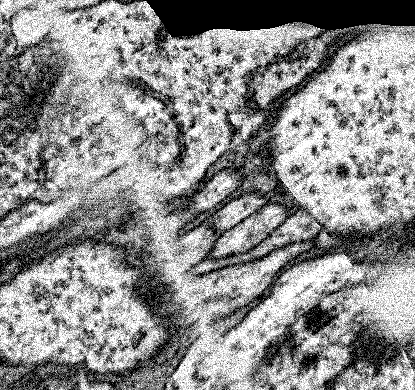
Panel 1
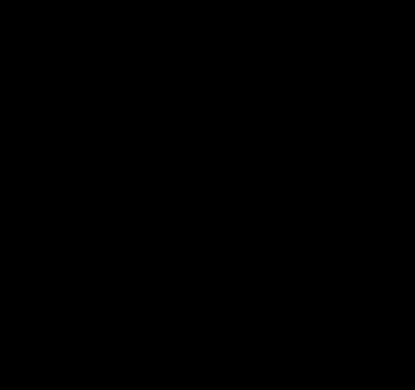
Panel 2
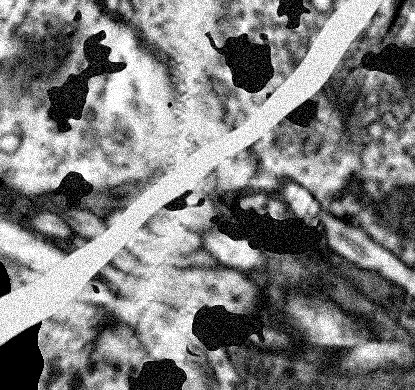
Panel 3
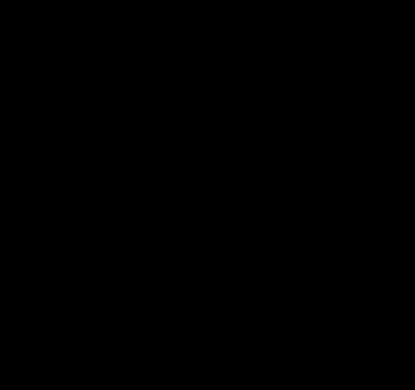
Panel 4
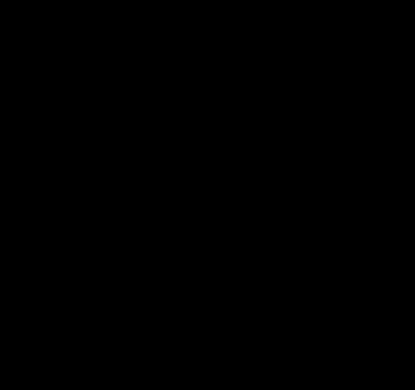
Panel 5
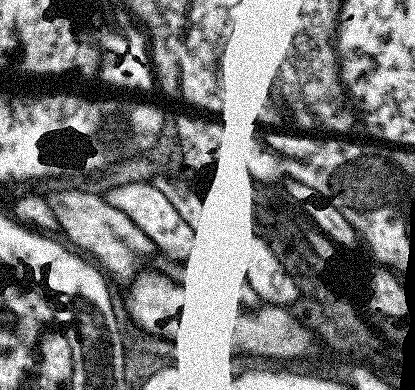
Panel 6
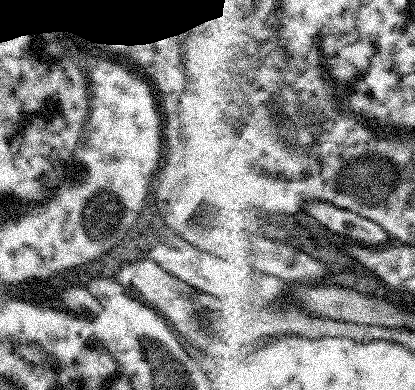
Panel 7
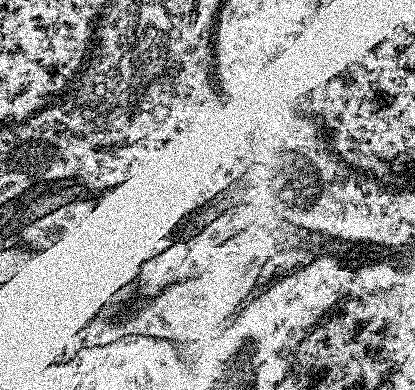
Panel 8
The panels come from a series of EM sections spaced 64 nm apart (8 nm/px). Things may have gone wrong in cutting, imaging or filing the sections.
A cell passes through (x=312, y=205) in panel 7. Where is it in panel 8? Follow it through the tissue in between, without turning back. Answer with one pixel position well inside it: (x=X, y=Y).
(x=2, y=188)

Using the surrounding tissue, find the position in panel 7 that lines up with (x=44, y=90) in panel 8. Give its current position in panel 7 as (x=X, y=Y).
(x=358, y=105)

